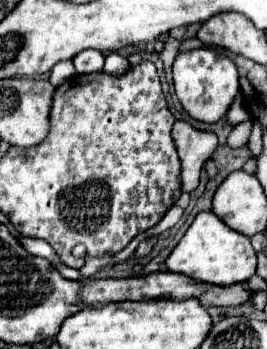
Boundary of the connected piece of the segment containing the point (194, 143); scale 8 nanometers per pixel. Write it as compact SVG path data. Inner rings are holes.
M180 119L174 123L172 137L182 161L182 189L192 191L198 187L202 165L216 151L216 135L200 131Z

